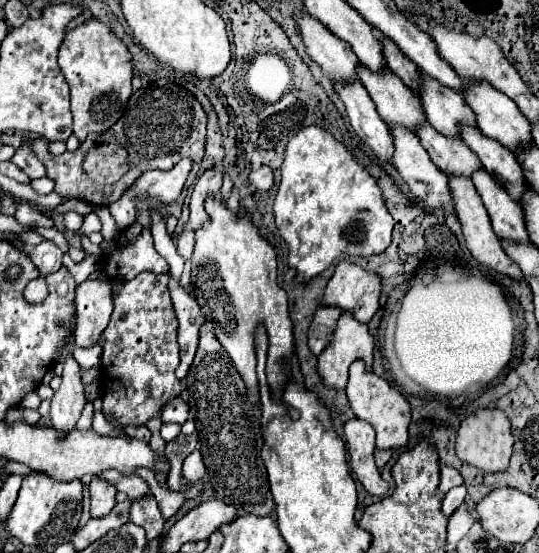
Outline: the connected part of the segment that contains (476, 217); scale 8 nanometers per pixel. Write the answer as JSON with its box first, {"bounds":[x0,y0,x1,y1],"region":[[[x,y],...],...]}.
{"bounds":[449,175,523,279],"region":[[[449,175],[449,191],[451,191],[453,203],[455,203],[455,211],[457,211],[457,217],[459,217],[459,221],[461,221],[463,235],[465,235],[465,243],[467,243],[467,249],[471,251],[471,255],[473,255],[479,263],[483,263],[483,265],[487,265],[487,267],[491,267],[491,269],[495,269],[495,271],[499,271],[499,273],[505,273],[505,275],[515,277],[515,279],[521,279],[521,277],[523,277],[523,275],[521,275],[521,269],[505,255],[505,251],[501,251],[501,241],[499,241],[499,237],[493,233],[493,229],[491,229],[489,215],[487,215],[487,211],[483,209],[481,197],[477,195],[477,191],[475,191],[471,179],[469,179],[469,177],[463,177],[463,175]]]}

